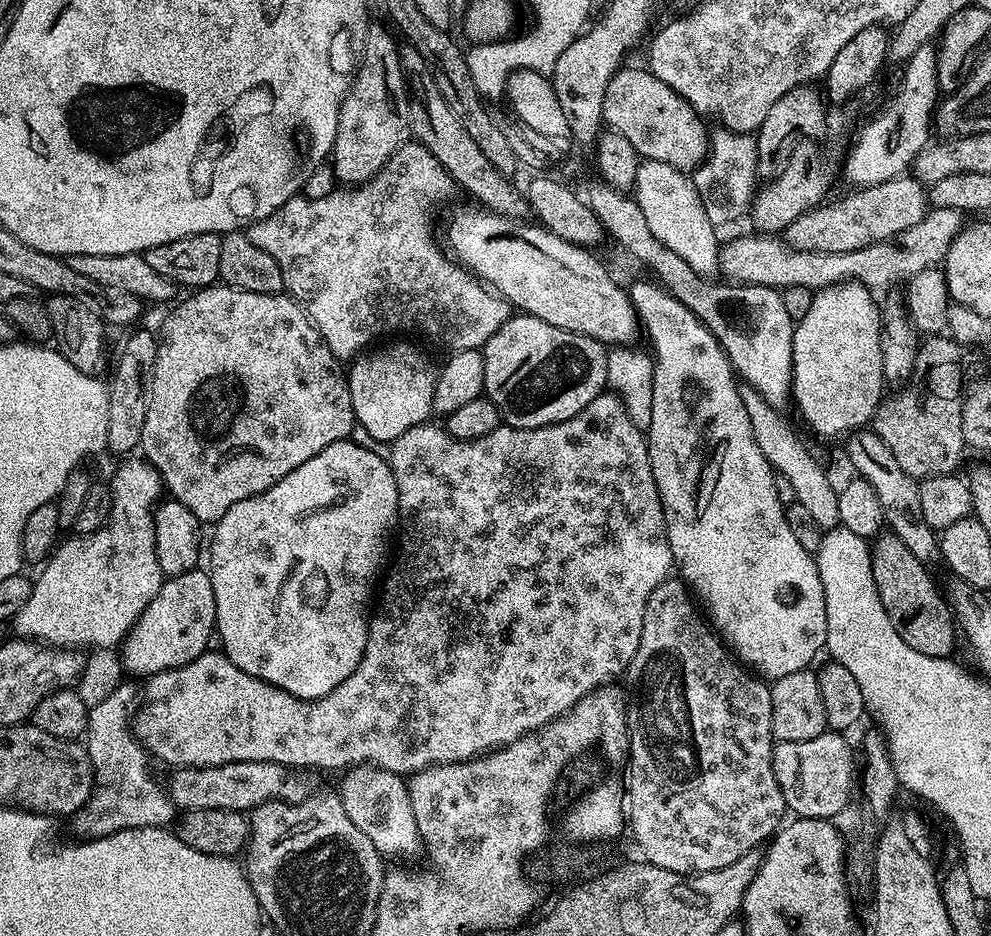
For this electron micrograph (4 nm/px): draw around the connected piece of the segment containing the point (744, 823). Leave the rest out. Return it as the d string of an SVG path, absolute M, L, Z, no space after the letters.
M669 578L662 581L646 602L646 610L642 618L642 638L638 642L638 650L629 662L626 673L626 681L628 680L628 688L626 687L628 706L626 816L630 821L630 832L632 828L632 836L636 839L641 854L644 855L641 857L647 863L685 874L718 870L722 866L730 866L730 862L738 862L738 858L742 858L742 854L746 854L751 848L760 848L781 827L785 819L783 816L786 816L782 790L778 790L778 778L774 778L772 689L763 679L757 678L747 667L741 666L733 659L719 635L709 627L701 613L701 617L696 613L695 607L697 608L697 605L683 579Z

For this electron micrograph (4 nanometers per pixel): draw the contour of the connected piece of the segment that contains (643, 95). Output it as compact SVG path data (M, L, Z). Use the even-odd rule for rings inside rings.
M628 67L619 68L614 78L610 78L610 86L606 86L603 123L611 131L622 134L634 146L637 156L666 162L666 166L674 166L679 172L692 174L708 156L710 132L704 129L705 121L647 67Z

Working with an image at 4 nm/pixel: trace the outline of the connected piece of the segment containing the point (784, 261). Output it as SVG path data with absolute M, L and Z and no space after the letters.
M932 208L914 226L894 234L874 246L862 250L850 250L846 254L829 252L807 252L790 247L785 240L776 234L751 234L740 236L729 244L721 243L720 267L727 279L732 282L761 284L767 288L781 289L790 286L806 286L813 290L829 288L832 284L855 282L868 288L892 290L896 283L906 282L914 274L927 268L935 268L943 261L950 242L966 223L965 213L958 210Z

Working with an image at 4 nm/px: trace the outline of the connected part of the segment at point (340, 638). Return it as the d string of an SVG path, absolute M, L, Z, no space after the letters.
M349 438L346 440L339 440L330 446L326 446L326 450L322 450L314 458L310 458L310 462L302 462L302 466L298 466L298 470L290 470L290 474L286 474L286 478L282 478L282 482L274 482L274 486L270 486L270 490L266 490L254 498L246 498L242 502L234 502L234 506L230 506L230 510L226 510L226 514L222 514L222 518L216 521L214 527L211 529L211 532L213 531L212 549L210 549L209 552L207 549L206 552L206 571L208 575L212 577L214 602L216 603L215 635L218 637L218 644L220 640L221 645L219 644L219 647L222 649L224 655L230 658L230 662L234 662L234 666L238 666L238 670L246 670L246 674L254 674L254 678L262 678L266 682L270 682L274 686L286 690L291 696L297 696L300 700L317 700L326 694L330 694L330 690L334 690L334 686L338 686L338 682L346 682L346 678L350 678L350 674L354 674L354 670L358 670L358 662L362 662L362 654L366 650L366 638L368 637L368 621L370 619L370 604L368 608L368 599L372 596L372 587L374 587L375 584L377 587L378 581L381 579L382 573L389 563L388 539L390 539L391 536L393 539L400 519L398 486L394 482L391 463L389 463L385 457L383 460L378 453L371 452L370 449L363 448L362 445L355 444L354 441L355 439Z

